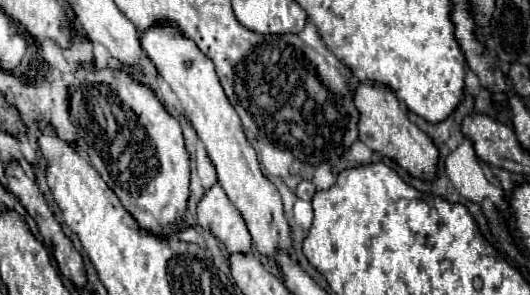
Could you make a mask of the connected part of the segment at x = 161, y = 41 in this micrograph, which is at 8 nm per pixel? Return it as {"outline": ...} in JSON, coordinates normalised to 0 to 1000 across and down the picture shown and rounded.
{"outline":[[[321,68],[294,75],[272,108],[264,108],[264,156],[294,224],[302,264],[309,264],[325,312],[336,325],[355,407],[362,414],[366,441],[389,495],[389,515],[408,569],[411,617],[426,644],[438,692],[457,719],[487,847],[506,875],[513,875],[525,841],[551,861],[547,766],[532,719],[528,658],[521,631],[494,590],[483,508],[464,468],[457,414],[438,353],[430,346],[423,298],[415,292],[400,203],[392,203],[370,156],[370,142],[351,129],[340,95]]]}

